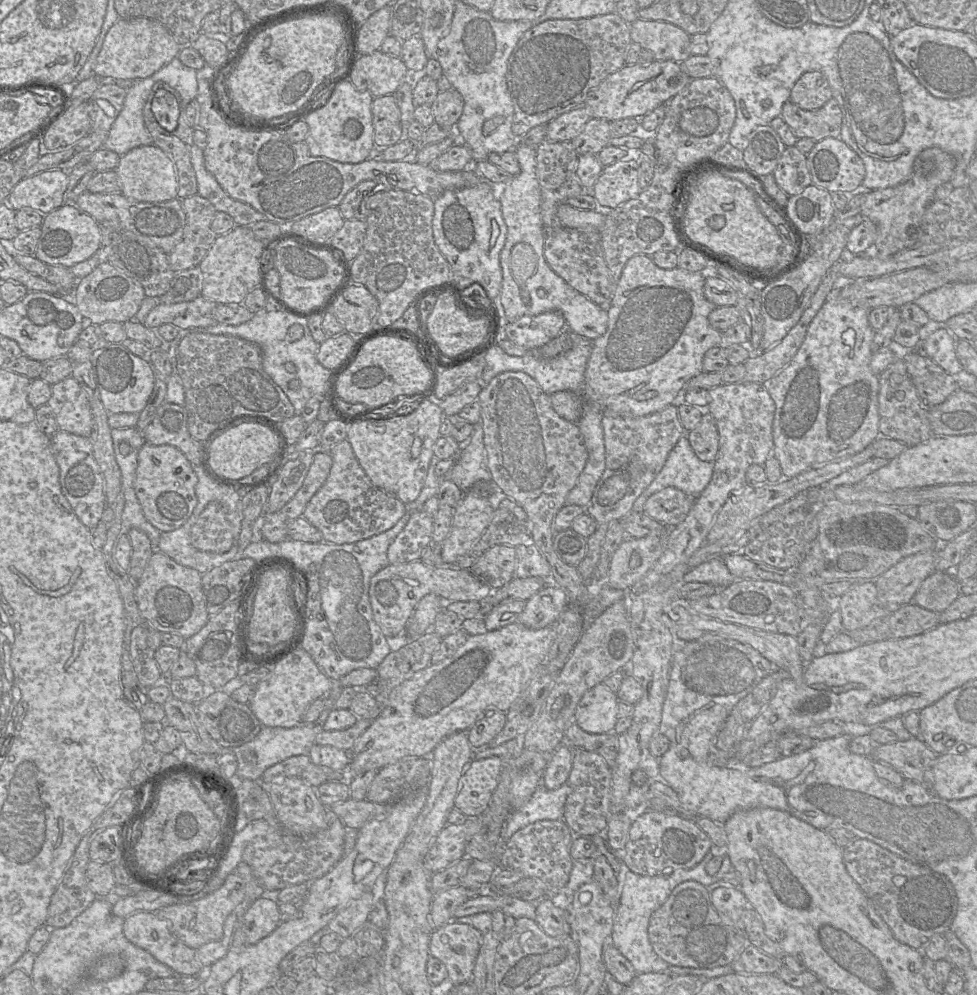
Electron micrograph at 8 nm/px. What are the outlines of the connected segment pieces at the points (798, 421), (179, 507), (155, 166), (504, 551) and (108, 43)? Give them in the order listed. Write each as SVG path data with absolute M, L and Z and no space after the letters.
M845 299L827 300L808 326L806 337L792 360L774 377L763 383L776 406L772 425L773 456L780 462L784 478L792 478L813 467L855 455L863 451L880 436L878 410L879 376L875 375L870 368L870 361L874 354L872 342L876 332L868 321L869 311L862 307L853 306Z
M145 442L138 453L134 489L147 520L159 531L169 532L181 527L197 504L197 476L186 456L171 445Z
M155 145L139 146L120 157L115 172L120 181L120 192L140 202L163 202L177 197L177 169L173 160Z
M495 545L485 551L471 567L471 571L496 590L514 578L516 549L510 545Z
M147 17L119 18L108 30L97 56L94 76L126 80L144 79L177 57L181 46L159 21Z

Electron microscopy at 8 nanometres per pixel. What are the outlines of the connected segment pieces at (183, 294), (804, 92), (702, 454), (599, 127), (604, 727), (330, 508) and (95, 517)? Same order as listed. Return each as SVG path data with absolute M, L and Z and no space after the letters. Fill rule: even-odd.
M199 266L174 272L174 276L158 303L175 304L187 302L201 295L202 273Z
M819 71L801 75L792 88L789 100L803 110L817 110L833 98L826 76Z
M704 409L700 423L685 435L699 459L715 461L719 450L719 434L715 420L709 412Z
M591 118L583 130L571 141L577 154L596 154L609 145L612 138L611 124L601 118Z
M603 682L589 689L574 714L577 725L588 733L613 732L618 719L618 696Z
M347 439L329 450L332 467L326 482L307 504L303 517L323 535L324 541L347 544L392 528L407 512L407 505L375 487L358 463Z
M57 430L49 436L50 448L59 467L59 482L78 519L93 530L100 522L106 507L104 477L94 458L90 437L78 436L63 430Z

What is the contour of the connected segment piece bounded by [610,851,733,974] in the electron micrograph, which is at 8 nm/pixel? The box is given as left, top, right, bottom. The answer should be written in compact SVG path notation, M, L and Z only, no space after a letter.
M708 851L704 858L692 868L676 869L655 876L642 876L630 870L626 871L620 902L615 908L610 942L632 964L637 974L669 973L670 965L656 954L650 943L648 935L650 917L682 882L694 880L706 887L710 887L720 881L725 873L733 870L730 857L726 854L717 874L709 875L706 872L706 864L712 857L713 854Z

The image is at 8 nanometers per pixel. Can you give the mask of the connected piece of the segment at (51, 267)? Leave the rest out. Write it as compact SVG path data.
M13 252L13 257L23 268L58 287L59 295L72 294L75 290L79 280L72 273L70 267L42 262L35 255Z

